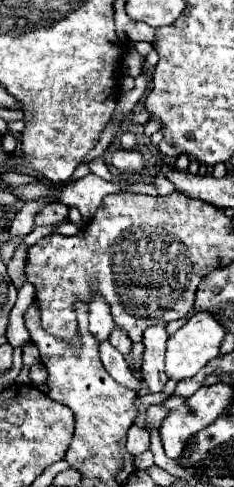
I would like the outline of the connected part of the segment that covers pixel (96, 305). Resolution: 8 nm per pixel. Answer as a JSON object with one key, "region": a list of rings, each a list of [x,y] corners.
{"region":[[[93,295],[89,303],[89,331],[101,343],[107,341],[113,331],[113,317],[101,295]]]}

